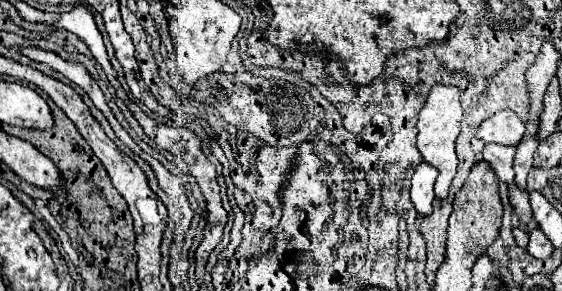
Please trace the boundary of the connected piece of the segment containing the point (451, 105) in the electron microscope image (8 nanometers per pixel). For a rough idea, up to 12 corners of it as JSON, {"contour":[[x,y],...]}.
{"contour":[[432,87],[418,115],[416,145],[438,169],[436,199],[456,175],[460,91]]}

